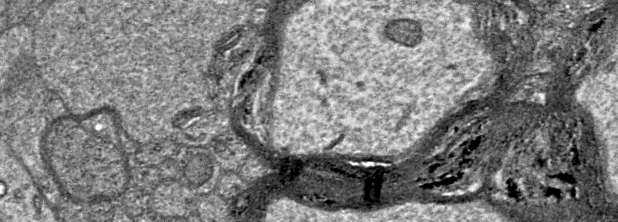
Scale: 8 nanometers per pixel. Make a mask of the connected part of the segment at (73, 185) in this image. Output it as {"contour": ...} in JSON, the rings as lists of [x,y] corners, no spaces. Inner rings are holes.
{"contour":[[[68,115],[51,122],[44,139],[44,155],[64,196],[88,204],[118,193],[125,183],[125,170],[117,145],[87,131],[80,125],[78,119],[81,118]]]}

